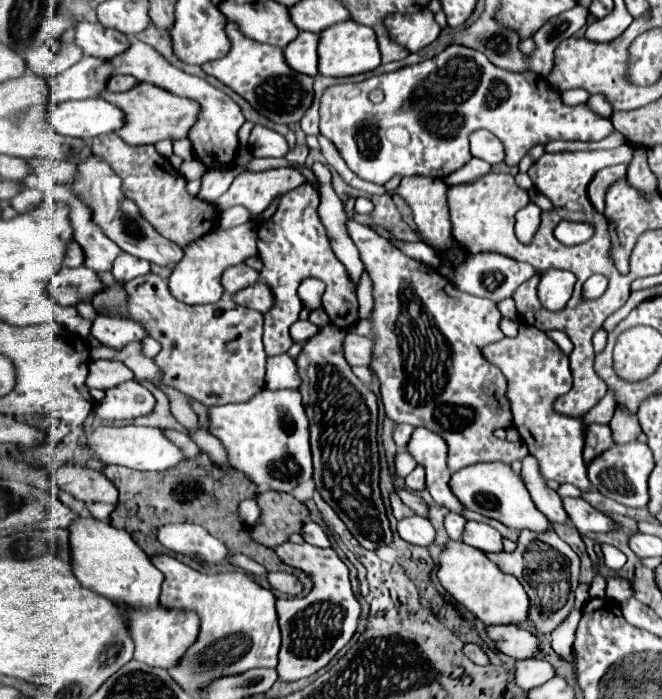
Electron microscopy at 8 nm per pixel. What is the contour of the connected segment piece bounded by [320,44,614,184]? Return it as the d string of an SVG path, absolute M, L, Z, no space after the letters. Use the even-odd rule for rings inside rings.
M452 44L442 50L438 56L430 60L422 60L420 64L400 68L390 74L374 76L370 80L358 84L336 84L330 86L320 104L320 132L326 136L346 160L348 168L358 174L362 180L386 184L392 176L434 176L446 178L454 170L462 168L468 162L468 134L474 130L492 130L504 144L508 166L516 166L522 156L536 144L548 144L550 140L602 140L614 126L610 118L596 116L588 108L588 104L568 106L562 102L558 90L550 88L544 76L536 72L508 72L496 68L482 52L470 50L466 46ZM402 128L408 134L408 142L392 142L388 138L388 130Z

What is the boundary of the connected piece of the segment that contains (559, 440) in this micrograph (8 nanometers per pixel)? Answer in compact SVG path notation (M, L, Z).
M522 324L522 330L516 338L502 338L494 344L488 344L482 354L508 378L508 398L512 402L514 428L528 446L530 454L540 462L542 476L560 484L576 484L582 492L586 492L590 488L586 464L582 460L586 424L582 418L558 414L552 408L554 400L572 388L568 356L546 336L546 332L532 328L530 324Z

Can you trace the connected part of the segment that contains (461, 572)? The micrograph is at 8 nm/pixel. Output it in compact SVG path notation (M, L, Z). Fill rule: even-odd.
M450 540L438 558L438 580L458 604L474 612L484 624L524 624L528 622L530 600L524 586L510 574L504 574L494 562L490 562L478 548L466 546L464 542Z

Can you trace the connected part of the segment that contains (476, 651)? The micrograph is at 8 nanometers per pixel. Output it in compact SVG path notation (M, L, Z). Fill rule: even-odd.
M466 644L464 648L466 648L464 654L470 656L472 662L476 662L476 664L490 664L490 658L488 658L488 654L484 652L484 648L480 644Z

